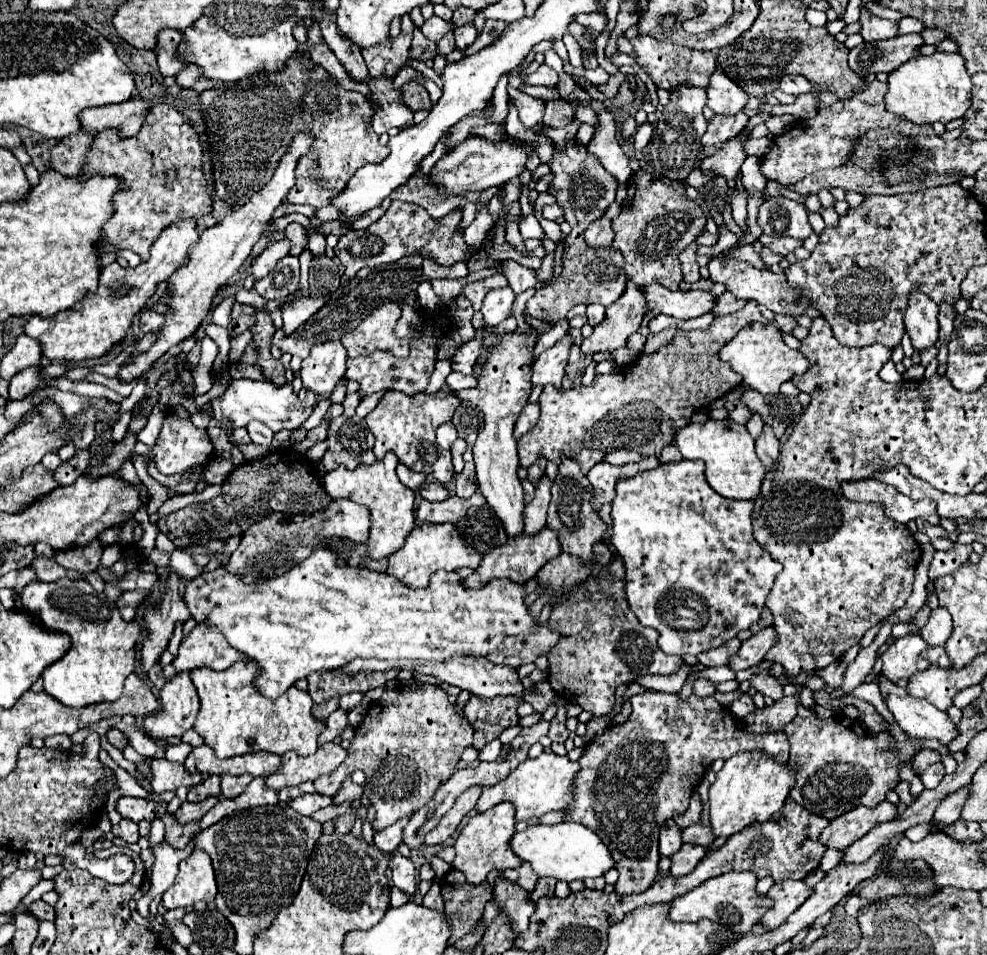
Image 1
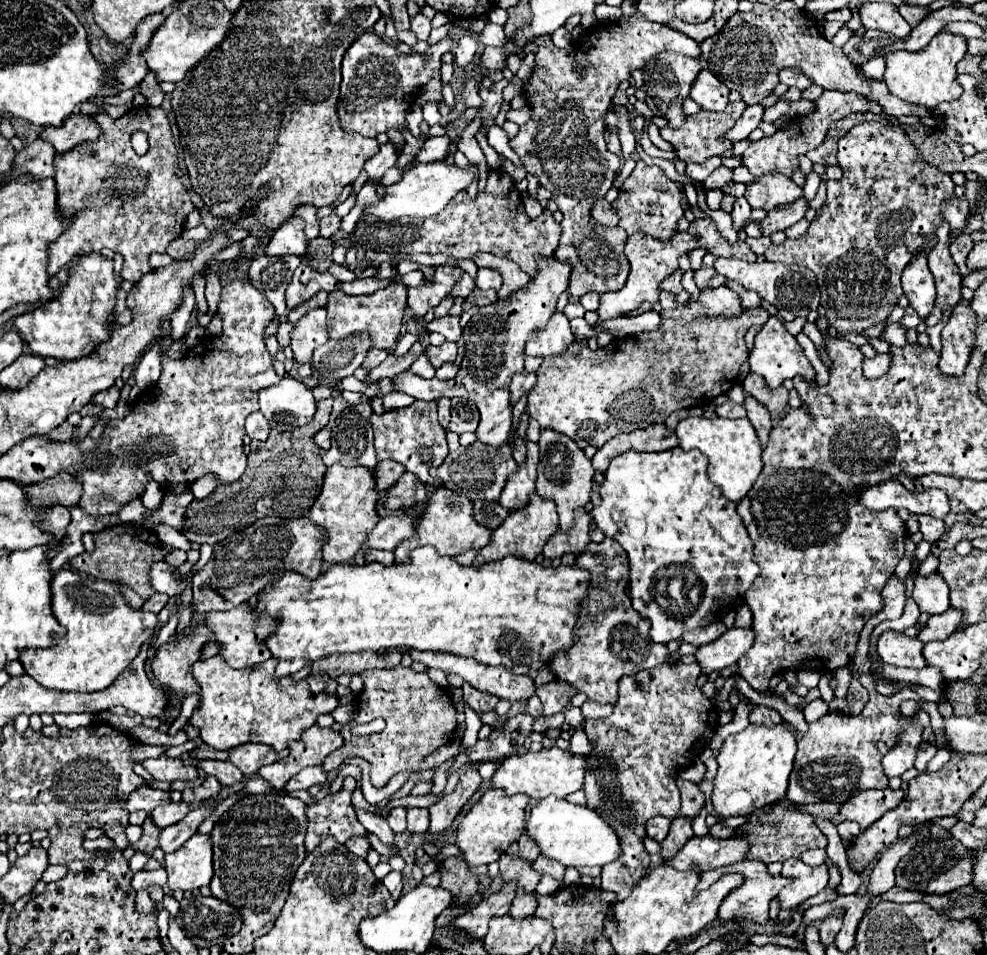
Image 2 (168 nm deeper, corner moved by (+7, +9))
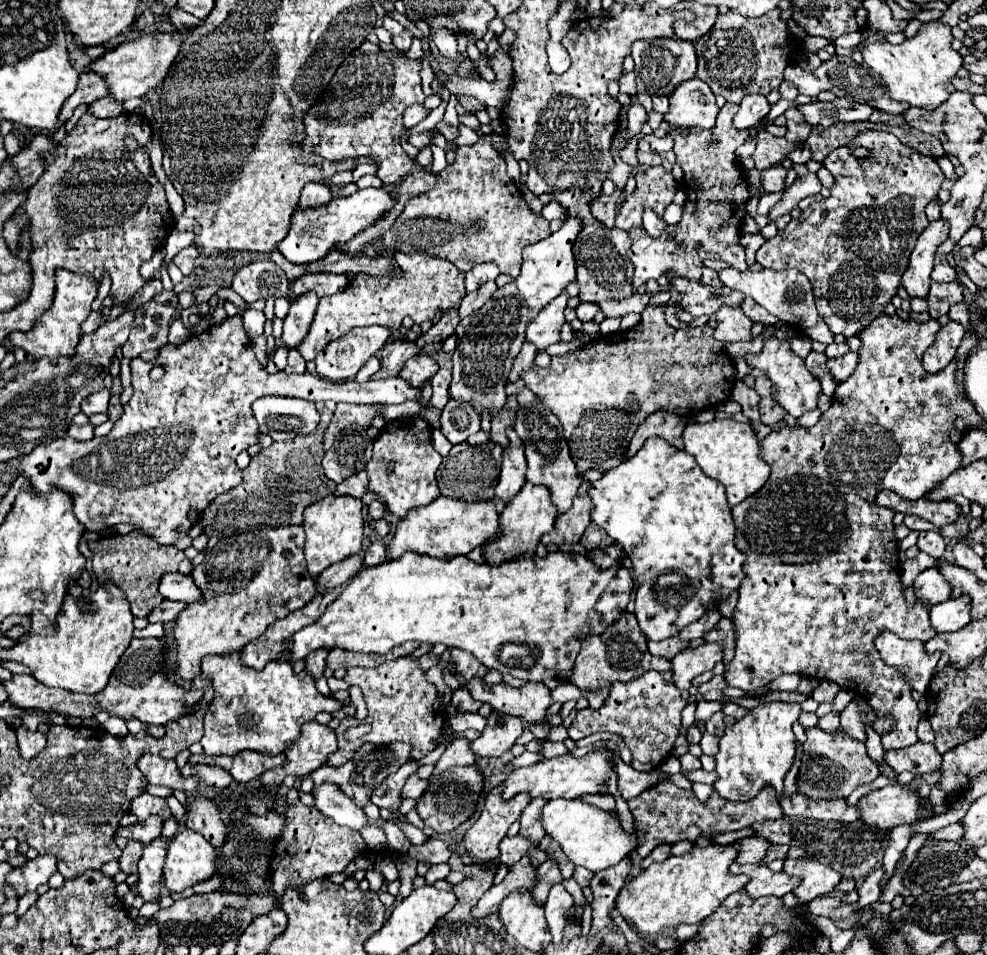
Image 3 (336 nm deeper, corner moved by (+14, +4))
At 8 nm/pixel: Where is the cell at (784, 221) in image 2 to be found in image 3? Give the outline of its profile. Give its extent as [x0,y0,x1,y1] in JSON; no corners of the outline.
[769,174,821,222]

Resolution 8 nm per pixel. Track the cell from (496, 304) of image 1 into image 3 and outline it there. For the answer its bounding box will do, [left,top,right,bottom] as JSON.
[465,262,499,292]

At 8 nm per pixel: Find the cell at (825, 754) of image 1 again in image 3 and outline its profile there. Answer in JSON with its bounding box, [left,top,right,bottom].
[797,726,879,800]

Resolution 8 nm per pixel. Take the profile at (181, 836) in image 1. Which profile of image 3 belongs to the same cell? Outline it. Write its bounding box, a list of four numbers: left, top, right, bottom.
[119,840,143,874]

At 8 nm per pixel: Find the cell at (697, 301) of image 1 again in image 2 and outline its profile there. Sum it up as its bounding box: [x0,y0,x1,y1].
[660,287,744,321]

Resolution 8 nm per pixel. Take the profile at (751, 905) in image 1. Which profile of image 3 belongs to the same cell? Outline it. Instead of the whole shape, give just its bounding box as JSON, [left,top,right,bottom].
[731,864,799,900]

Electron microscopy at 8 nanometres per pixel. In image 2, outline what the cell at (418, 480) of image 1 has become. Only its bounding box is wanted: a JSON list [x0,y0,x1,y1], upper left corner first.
[374,461,404,491]

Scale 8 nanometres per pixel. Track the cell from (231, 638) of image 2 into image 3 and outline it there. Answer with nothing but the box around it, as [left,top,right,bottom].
[241,588,337,670]

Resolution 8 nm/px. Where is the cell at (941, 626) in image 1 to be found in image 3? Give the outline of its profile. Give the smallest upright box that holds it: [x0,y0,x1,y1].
[913,566,949,606]

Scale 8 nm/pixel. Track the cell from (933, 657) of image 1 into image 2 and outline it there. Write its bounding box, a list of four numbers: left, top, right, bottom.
[918,607,962,643]

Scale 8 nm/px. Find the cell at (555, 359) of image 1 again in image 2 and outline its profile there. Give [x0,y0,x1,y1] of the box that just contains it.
[526,311,574,357]

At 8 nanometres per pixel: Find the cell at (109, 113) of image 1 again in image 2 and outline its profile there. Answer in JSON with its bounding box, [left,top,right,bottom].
[38,113,100,155]

